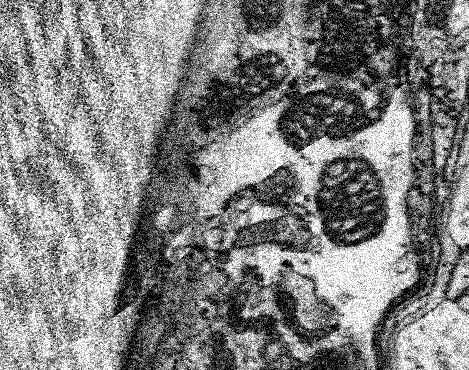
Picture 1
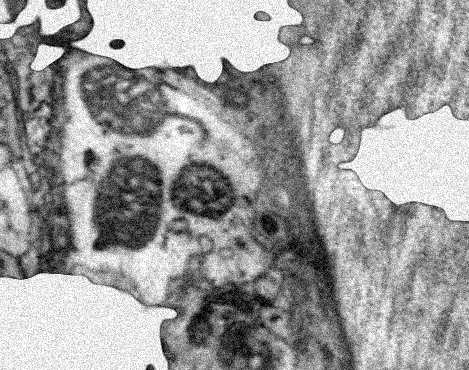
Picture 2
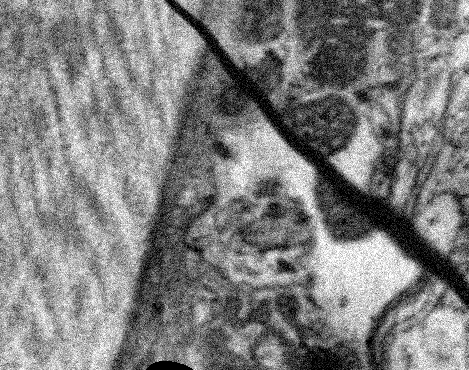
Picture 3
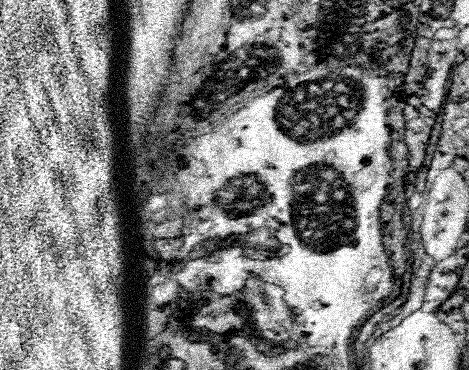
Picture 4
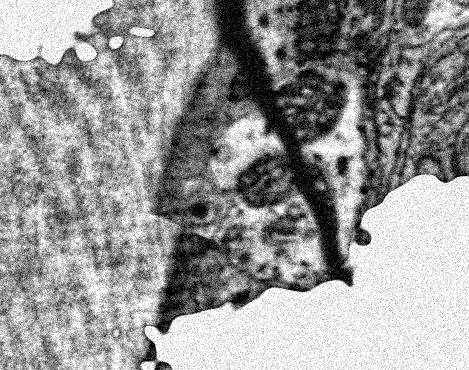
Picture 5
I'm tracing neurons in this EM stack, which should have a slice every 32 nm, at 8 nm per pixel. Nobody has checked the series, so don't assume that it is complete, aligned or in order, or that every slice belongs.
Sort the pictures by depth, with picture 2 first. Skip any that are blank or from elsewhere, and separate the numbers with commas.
2, 5, 4, 1, 3

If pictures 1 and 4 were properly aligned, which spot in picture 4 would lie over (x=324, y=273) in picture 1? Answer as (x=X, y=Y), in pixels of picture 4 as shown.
(x=294, y=283)

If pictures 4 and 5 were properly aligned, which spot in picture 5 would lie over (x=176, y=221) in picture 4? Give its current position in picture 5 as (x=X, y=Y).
(x=208, y=208)

